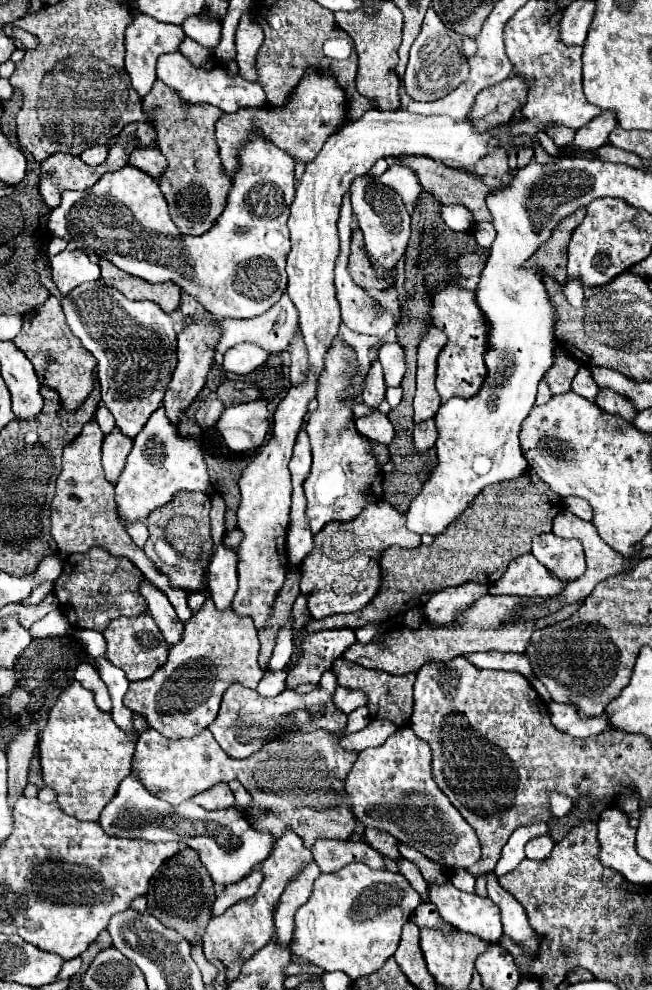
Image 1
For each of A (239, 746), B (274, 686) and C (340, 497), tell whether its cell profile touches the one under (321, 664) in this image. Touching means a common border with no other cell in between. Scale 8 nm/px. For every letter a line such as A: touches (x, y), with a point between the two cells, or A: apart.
A: touches (323, 674)
B: touches (285, 679)
C: apart

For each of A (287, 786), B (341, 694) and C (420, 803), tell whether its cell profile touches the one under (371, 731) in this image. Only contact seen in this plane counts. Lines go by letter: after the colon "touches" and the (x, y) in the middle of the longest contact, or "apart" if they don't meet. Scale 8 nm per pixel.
A: touches (351, 732)
B: apart
C: touches (380, 744)

